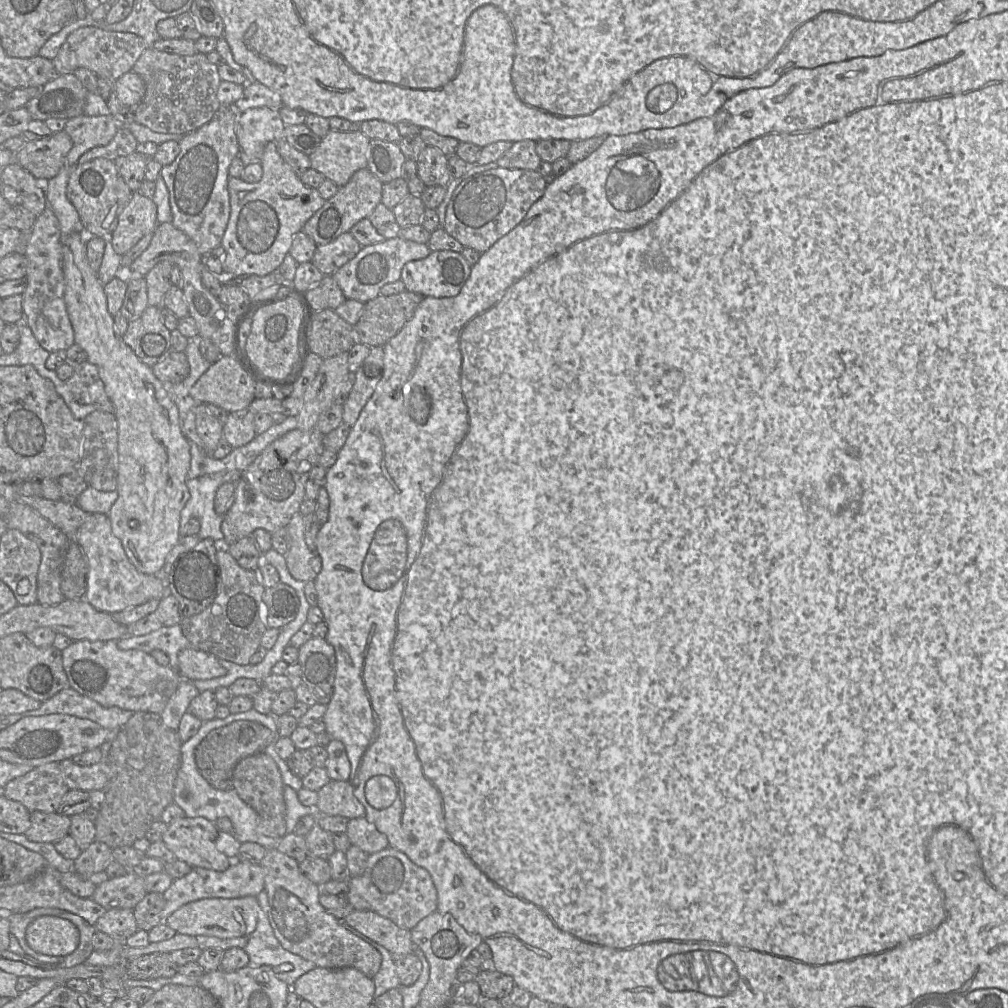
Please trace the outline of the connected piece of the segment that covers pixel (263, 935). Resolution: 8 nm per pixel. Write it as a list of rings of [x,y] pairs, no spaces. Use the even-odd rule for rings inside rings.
[[[263,889],[256,898],[259,904],[258,922],[255,930],[249,935],[244,948],[249,957],[249,965],[273,968],[283,963],[292,964],[293,969],[290,972],[275,974],[278,979],[292,987],[299,977],[317,966],[281,946],[268,919],[267,892]]]

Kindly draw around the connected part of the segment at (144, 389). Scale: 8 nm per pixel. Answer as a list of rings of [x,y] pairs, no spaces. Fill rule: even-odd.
[[[61,234],[61,245],[64,301],[74,331],[74,343],[86,352],[87,361],[97,366],[105,393],[115,407],[118,425],[118,498],[108,513],[112,532],[120,539],[134,567],[144,574],[154,575],[180,539],[180,514],[190,498],[186,485],[191,461],[190,444],[182,432],[179,411],[168,389],[154,375],[151,367],[144,364],[114,331],[114,317],[108,311],[104,285],[87,260],[86,234]]]

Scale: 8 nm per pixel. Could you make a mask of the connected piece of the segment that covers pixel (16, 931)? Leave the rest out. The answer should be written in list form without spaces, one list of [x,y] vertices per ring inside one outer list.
[[[36,908],[33,909],[27,913],[23,913],[23,914],[10,914],[8,917],[9,920],[9,924],[10,924],[10,934],[12,936],[14,936],[14,938],[17,940],[18,944],[20,945],[20,947],[23,949],[24,953],[27,956],[32,957],[33,959],[37,960],[38,962],[42,962],[42,963],[47,963],[47,964],[58,964],[61,963],[65,957],[57,957],[57,956],[47,956],[47,955],[43,955],[43,954],[39,954],[35,951],[33,951],[29,945],[26,942],[25,939],[25,932],[27,929],[27,926],[36,918],[38,917],[42,917],[42,916],[55,916],[55,917],[59,917],[61,918],[61,916],[57,916],[54,914],[51,914],[51,908]]]

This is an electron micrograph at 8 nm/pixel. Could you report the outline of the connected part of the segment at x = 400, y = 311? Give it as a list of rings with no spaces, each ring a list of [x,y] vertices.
[[[404,290],[397,294],[378,295],[363,304],[354,325],[359,343],[383,347],[413,316],[423,296]]]

